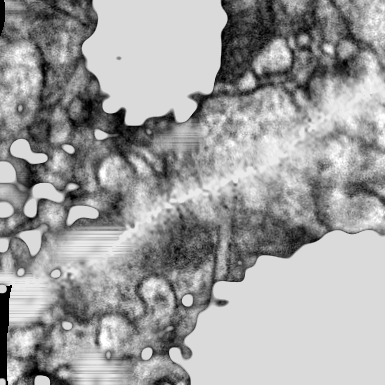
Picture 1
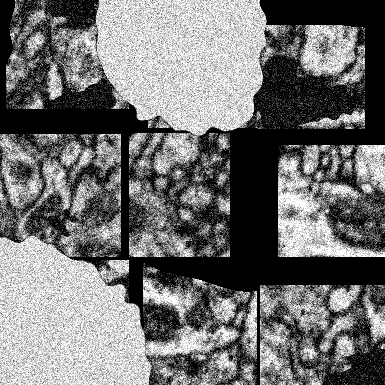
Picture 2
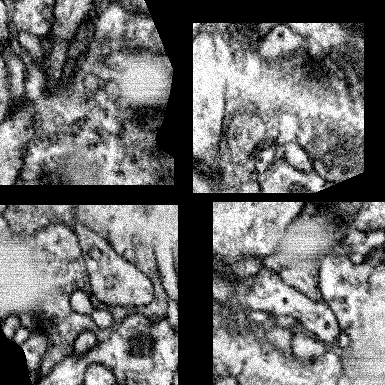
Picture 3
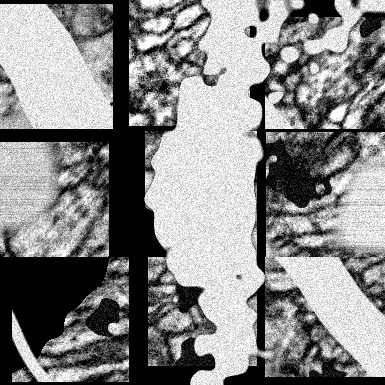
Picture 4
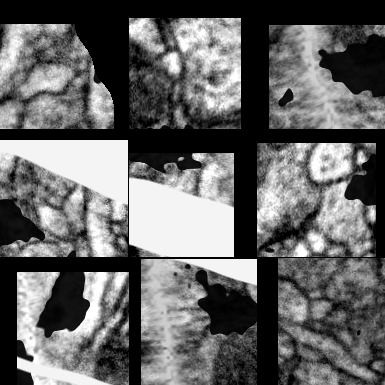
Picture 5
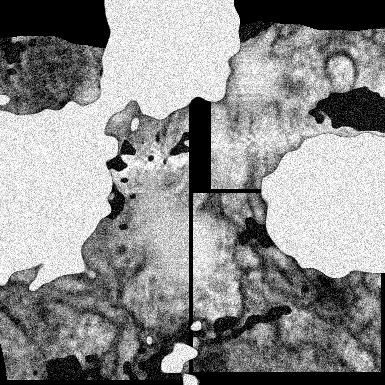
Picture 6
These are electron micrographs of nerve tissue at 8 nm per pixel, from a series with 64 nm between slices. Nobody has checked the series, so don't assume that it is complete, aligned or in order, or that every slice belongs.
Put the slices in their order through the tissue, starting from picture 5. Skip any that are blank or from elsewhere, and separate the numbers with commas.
5, 1, 6, 3, 4, 2

